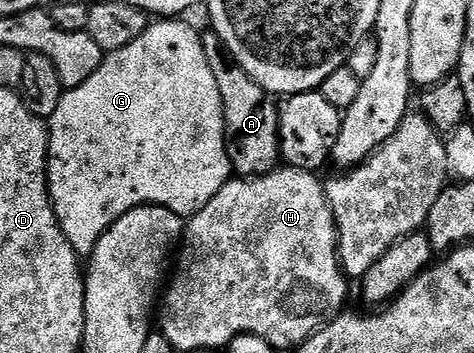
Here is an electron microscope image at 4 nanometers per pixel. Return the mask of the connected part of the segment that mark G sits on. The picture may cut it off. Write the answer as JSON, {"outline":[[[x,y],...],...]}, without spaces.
{"outline":[[[154,20],[146,27],[132,44],[119,50],[111,50],[103,57],[102,63],[92,72],[92,76],[81,79],[75,90],[67,89],[63,93],[56,112],[48,119],[48,185],[50,200],[54,203],[54,211],[58,217],[60,228],[72,244],[72,248],[80,256],[89,256],[93,252],[97,240],[114,222],[120,220],[130,209],[142,205],[160,205],[171,209],[183,220],[189,220],[224,184],[232,177],[230,157],[226,151],[226,121],[222,115],[222,97],[216,76],[212,76],[212,68],[208,64],[206,50],[202,47],[202,34],[194,31],[186,20]]]}

